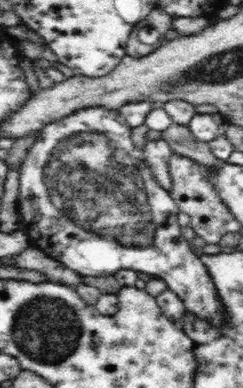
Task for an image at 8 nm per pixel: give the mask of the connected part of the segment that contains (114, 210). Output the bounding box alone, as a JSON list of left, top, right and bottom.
[18,106,227,326]

